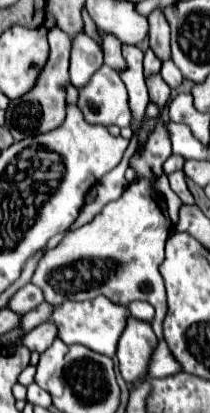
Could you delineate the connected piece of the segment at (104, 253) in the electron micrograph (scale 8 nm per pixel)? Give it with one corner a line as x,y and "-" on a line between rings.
159,117
155,131
149,135
145,147
147,149
143,153
133,155
133,159
131,159
131,167
139,175
137,181
129,183
127,189
123,191
123,195
117,201
107,203
103,207
103,211
97,213
89,223
71,231
55,249
47,251
39,259
39,263
63,263
63,303
65,301
89,301
89,299
95,299
99,295
103,295
103,297
107,297
119,305
129,305
135,299
151,303
155,307
155,319
152,320
151,325
156,337
163,339
161,321
165,317
167,303
165,303
163,279
159,275
159,265
163,263
163,257
165,257
163,251
165,251
165,241
169,237
171,221
167,215
165,201
153,191
153,181
155,181
155,173
157,173
157,177
163,175
161,165
171,155
171,141
169,141
169,135
167,135
167,129
165,129
165,123
161,117

